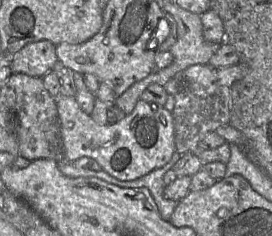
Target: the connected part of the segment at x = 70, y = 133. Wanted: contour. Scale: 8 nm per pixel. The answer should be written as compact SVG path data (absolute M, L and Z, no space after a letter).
M75 97L55 98L64 147L64 160L95 159L102 170L122 181L143 177L163 167L176 151L172 112L162 105L139 100L133 111L112 125L99 125L79 106Z

